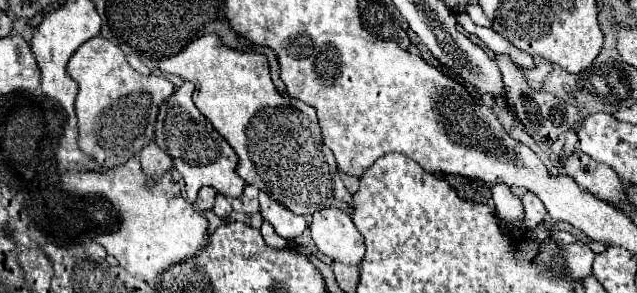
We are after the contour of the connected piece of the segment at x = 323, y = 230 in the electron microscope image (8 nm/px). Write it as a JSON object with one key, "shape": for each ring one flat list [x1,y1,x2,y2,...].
{"shape":[[322,207,312,213,310,233,316,247,334,261,358,265,364,257,366,247,360,231,356,231,348,213,338,207]]}

